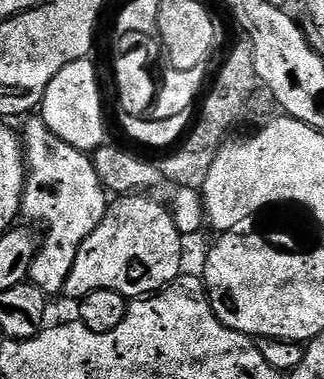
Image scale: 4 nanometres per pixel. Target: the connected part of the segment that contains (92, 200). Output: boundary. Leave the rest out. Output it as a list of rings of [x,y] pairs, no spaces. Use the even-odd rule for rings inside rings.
[[[33,115],[24,122],[23,148],[25,150],[25,190],[21,196],[22,218],[49,225],[45,241],[40,242],[29,268],[28,284],[42,289],[46,295],[64,294],[67,275],[75,267],[75,255],[79,247],[103,223],[103,215],[111,204],[105,185],[93,166],[90,154],[63,143],[40,116]],[[30,120],[30,121],[29,121]],[[29,121],[29,122],[28,122]],[[106,197],[106,198],[105,198]]]

